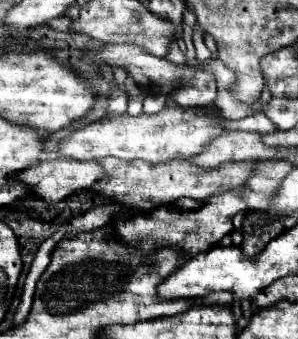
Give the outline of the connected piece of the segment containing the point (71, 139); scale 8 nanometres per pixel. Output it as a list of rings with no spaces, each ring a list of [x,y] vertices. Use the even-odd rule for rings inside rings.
[[[170,106],[160,110],[158,114],[140,114],[140,116],[112,116],[102,118],[98,122],[86,124],[80,130],[70,132],[60,140],[58,154],[66,160],[100,160],[106,156],[114,156],[120,160],[144,160],[150,164],[170,162],[174,158],[190,158],[204,150],[204,146],[224,132],[216,122],[222,116],[218,114],[196,114],[194,108]]]

